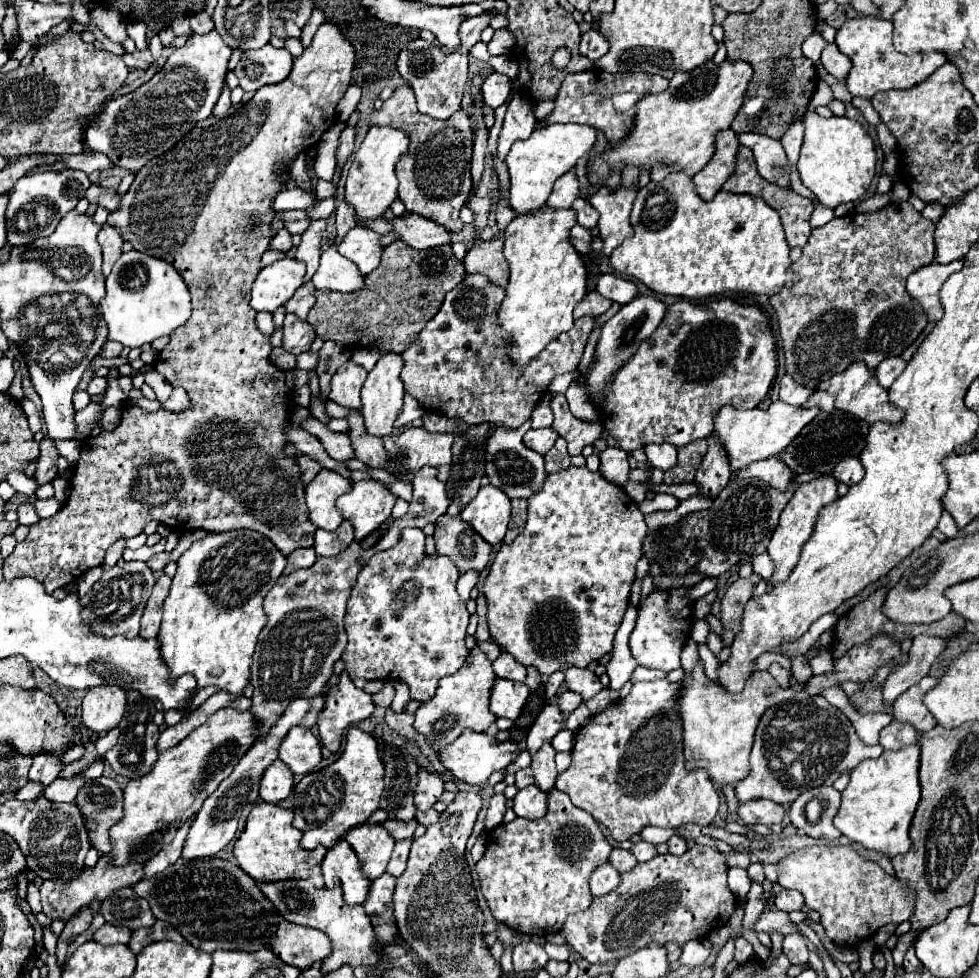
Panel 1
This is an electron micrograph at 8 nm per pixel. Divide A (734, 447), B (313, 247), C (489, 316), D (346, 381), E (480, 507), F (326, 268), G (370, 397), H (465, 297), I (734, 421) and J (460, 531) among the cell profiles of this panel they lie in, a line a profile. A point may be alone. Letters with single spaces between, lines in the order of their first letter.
A I
B
C H
D
E
F
G
J

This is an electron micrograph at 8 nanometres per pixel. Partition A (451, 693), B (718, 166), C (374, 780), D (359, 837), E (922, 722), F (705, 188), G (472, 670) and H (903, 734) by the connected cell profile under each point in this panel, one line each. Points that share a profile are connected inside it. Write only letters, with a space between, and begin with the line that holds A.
A G
B F
C
D
E
H

